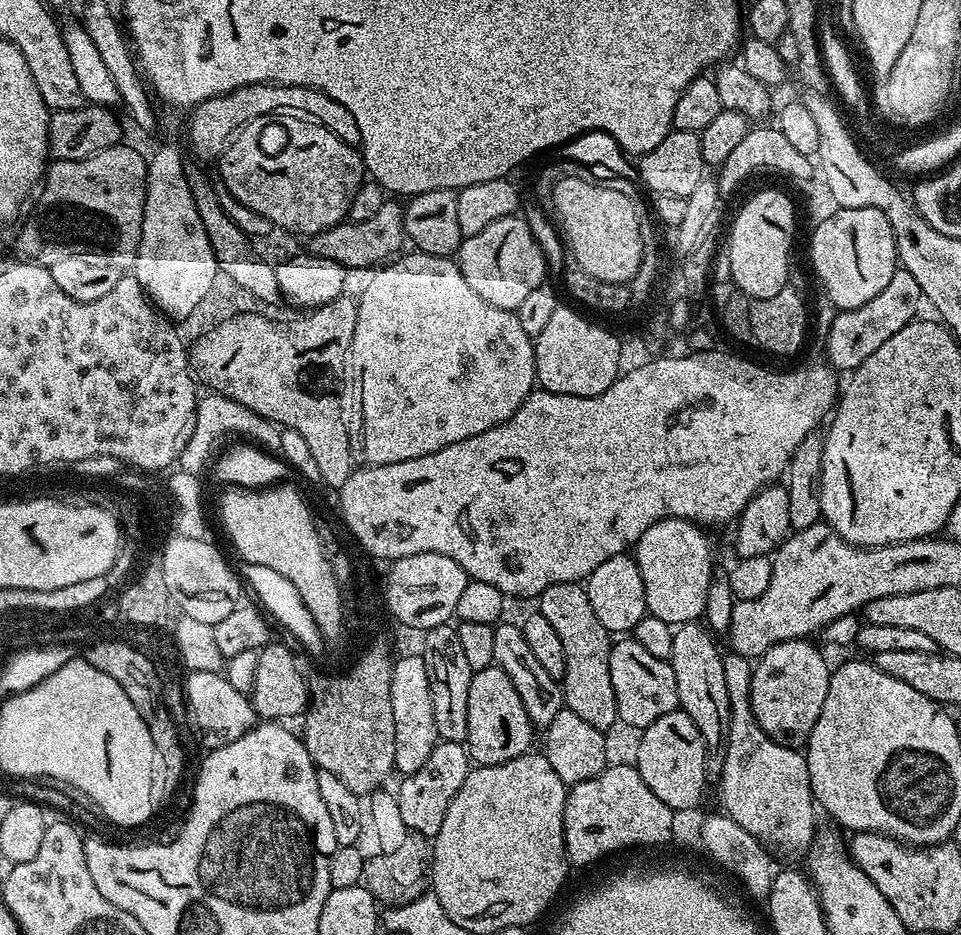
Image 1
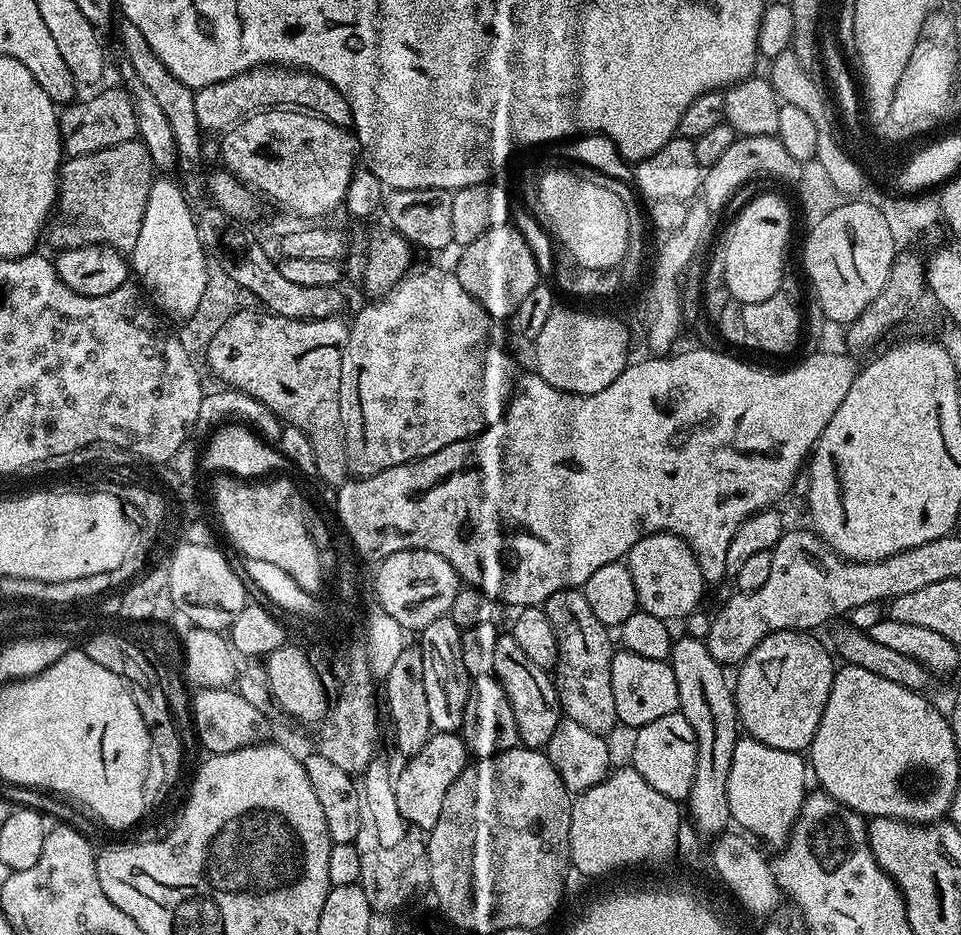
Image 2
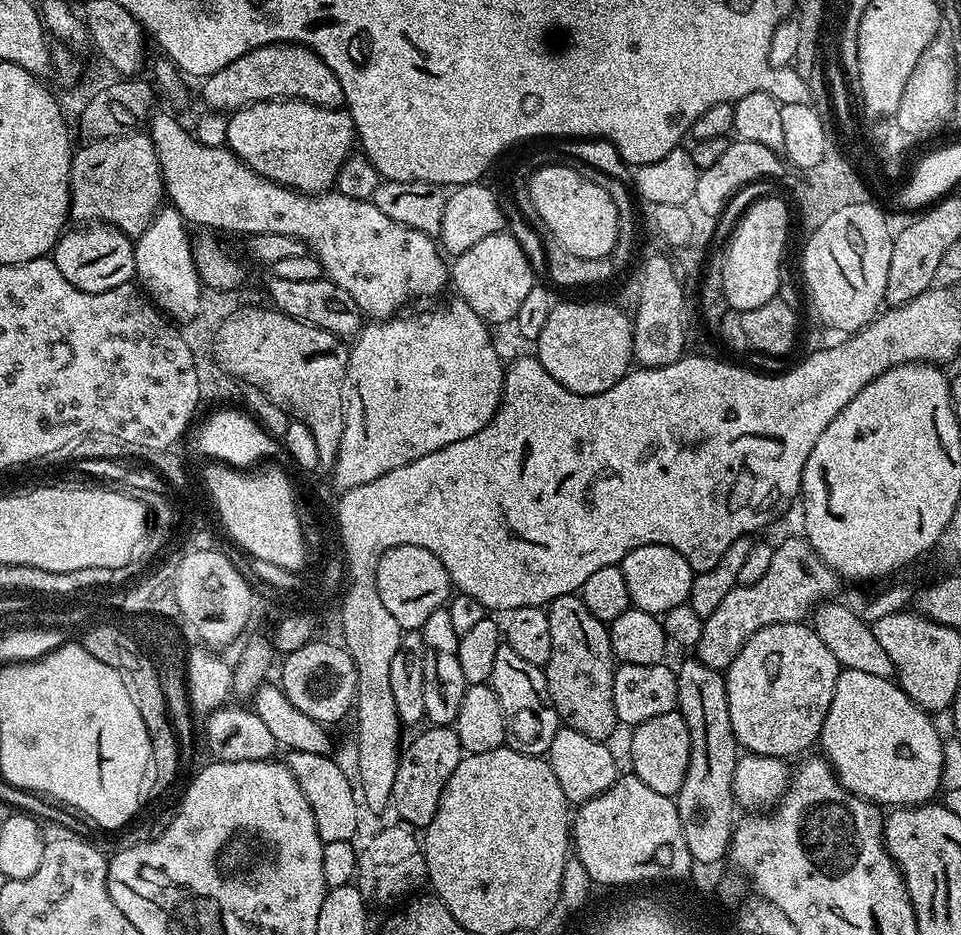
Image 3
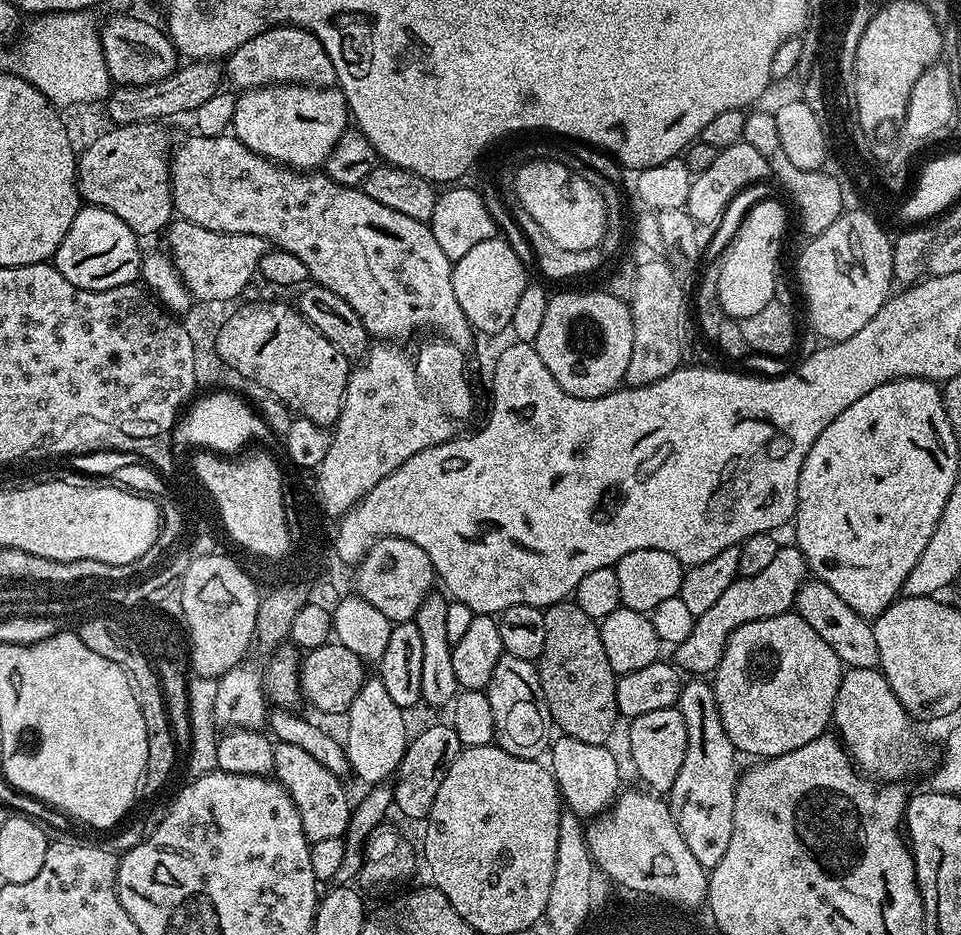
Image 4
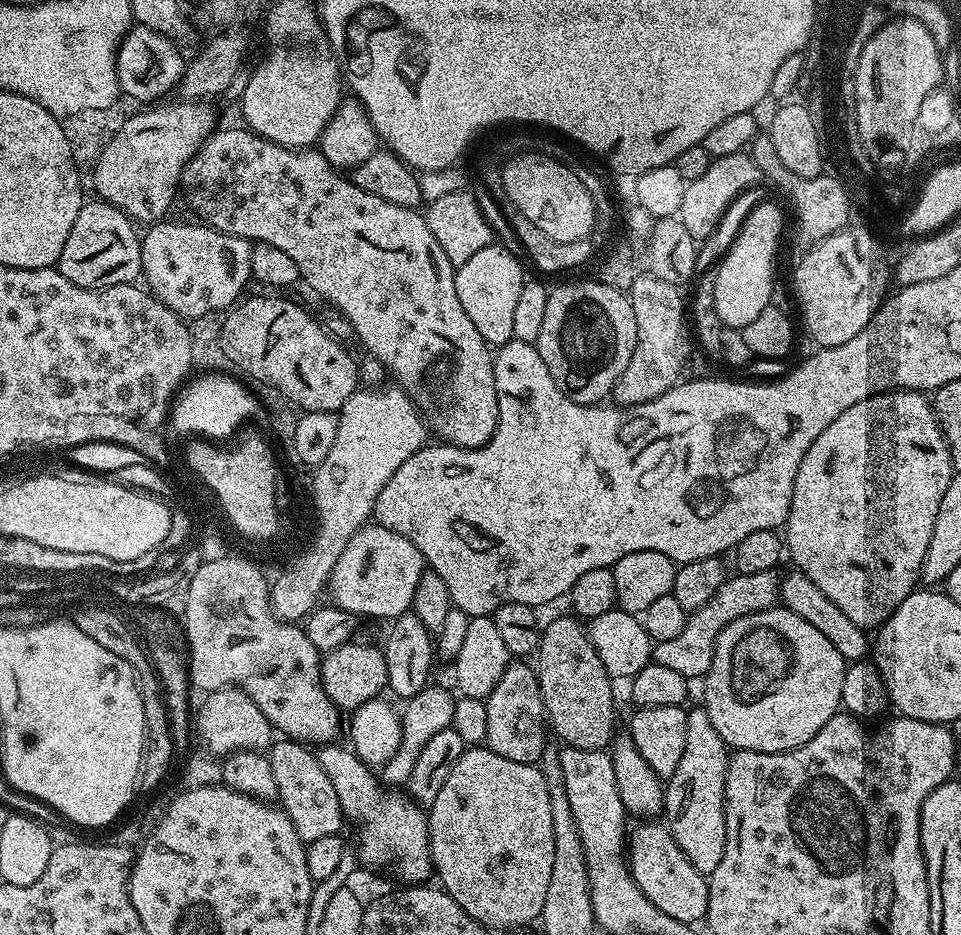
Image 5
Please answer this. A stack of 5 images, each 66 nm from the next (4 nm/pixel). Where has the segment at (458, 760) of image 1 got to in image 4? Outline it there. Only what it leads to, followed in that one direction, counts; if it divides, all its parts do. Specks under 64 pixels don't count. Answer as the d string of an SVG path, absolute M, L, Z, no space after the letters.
M448 722L432 724L417 736L415 733L409 739L405 756L395 771L392 784L395 811L400 811L408 820L427 821L430 806L434 806L434 797L438 794L438 786L442 786L442 778L446 778L446 770L460 753L461 747L458 734Z

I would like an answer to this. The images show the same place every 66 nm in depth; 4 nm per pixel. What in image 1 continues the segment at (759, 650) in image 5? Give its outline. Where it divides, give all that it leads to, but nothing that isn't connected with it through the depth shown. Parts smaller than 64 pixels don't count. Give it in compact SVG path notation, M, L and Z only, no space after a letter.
M811 639L787 640L770 646L755 661L750 682L750 702L758 726L779 744L799 749L807 745L810 730L822 714L826 690L830 686L830 664L812 645Z

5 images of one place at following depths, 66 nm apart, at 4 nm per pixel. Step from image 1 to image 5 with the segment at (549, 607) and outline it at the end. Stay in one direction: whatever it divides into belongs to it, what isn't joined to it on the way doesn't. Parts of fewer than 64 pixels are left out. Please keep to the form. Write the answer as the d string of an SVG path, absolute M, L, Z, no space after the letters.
M567 615L543 625L540 646L534 656L546 724L550 732L561 740L561 745L578 750L604 750L614 740L614 681L608 675L606 666L602 666L602 658L598 658L594 644L590 642L587 627L575 615Z

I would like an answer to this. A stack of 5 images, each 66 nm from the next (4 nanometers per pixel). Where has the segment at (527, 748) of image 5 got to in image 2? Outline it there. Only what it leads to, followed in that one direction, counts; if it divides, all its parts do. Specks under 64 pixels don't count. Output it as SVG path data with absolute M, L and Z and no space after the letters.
M501 634L498 638L498 646L494 649L494 675L500 681L502 690L506 690L506 698L510 698L510 710L514 710L514 722L518 722L520 744L526 748L547 749L550 734L554 734L554 730L562 719L555 679L549 672L542 670L542 666L538 666L532 659L526 658L526 653L518 647L518 642L514 642L514 638L510 634Z

